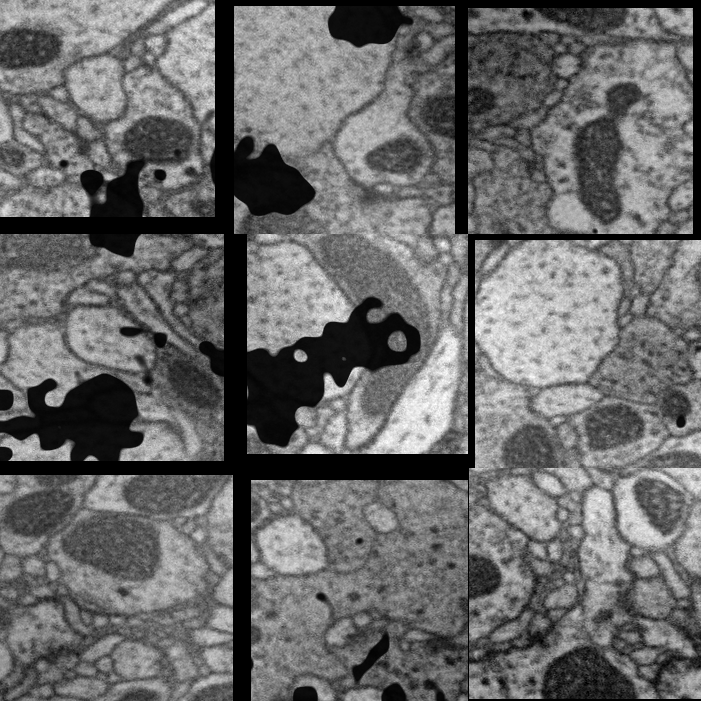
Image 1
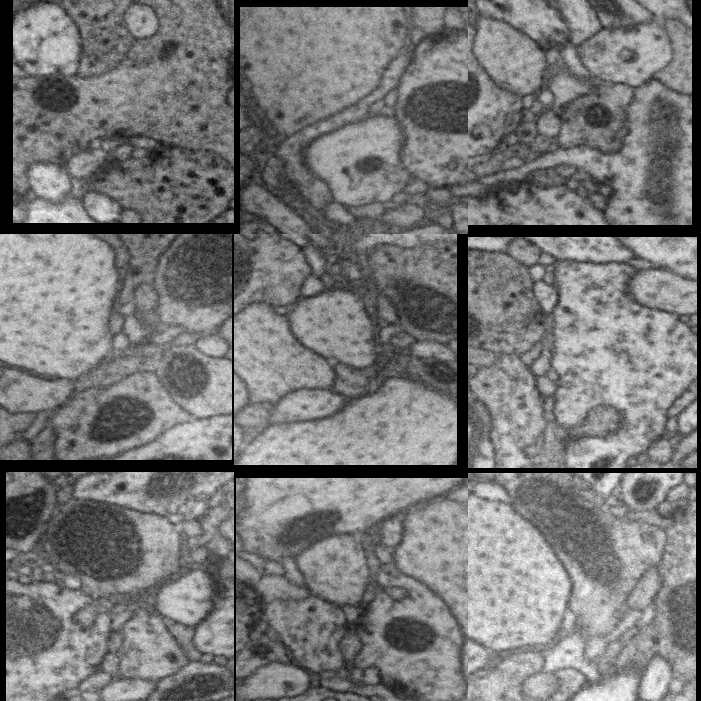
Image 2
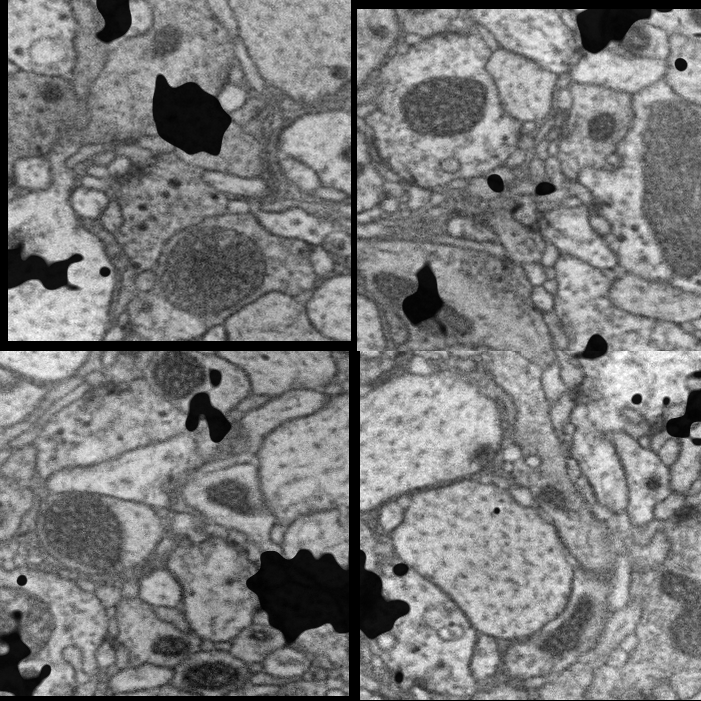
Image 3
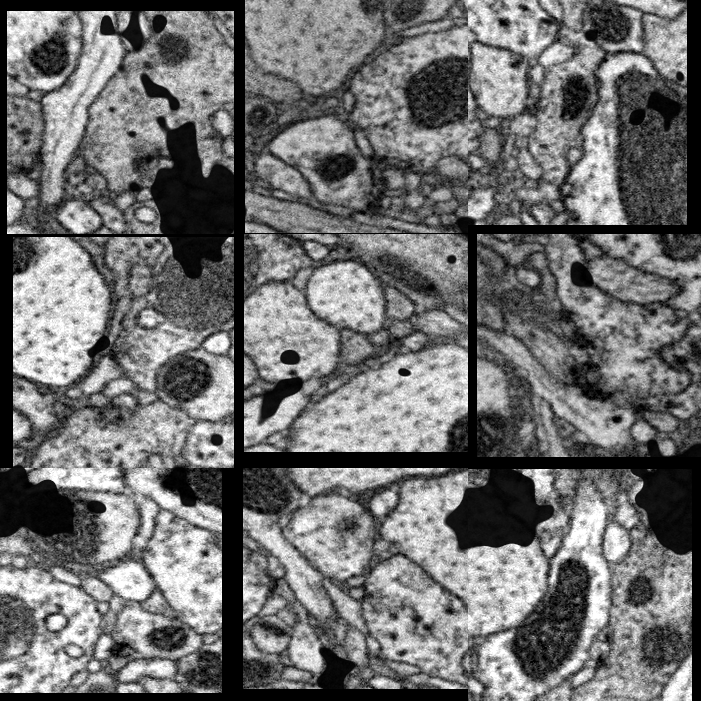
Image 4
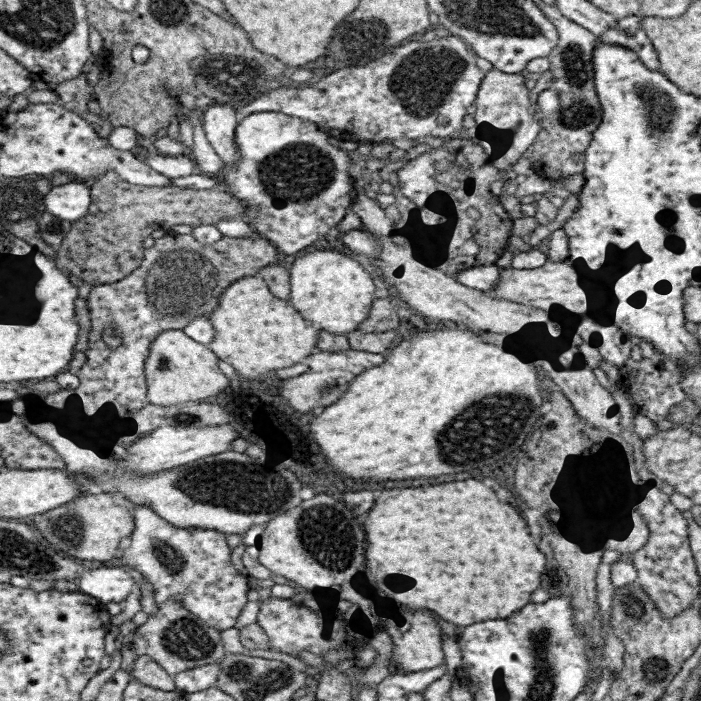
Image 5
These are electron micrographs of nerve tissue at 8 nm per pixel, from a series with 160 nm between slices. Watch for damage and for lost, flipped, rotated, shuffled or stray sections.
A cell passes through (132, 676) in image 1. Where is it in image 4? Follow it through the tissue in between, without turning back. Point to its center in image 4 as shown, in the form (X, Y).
(138, 635)

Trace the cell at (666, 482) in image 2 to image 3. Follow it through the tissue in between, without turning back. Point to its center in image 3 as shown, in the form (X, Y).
(646, 477)

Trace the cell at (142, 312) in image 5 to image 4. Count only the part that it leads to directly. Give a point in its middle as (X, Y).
(205, 285)

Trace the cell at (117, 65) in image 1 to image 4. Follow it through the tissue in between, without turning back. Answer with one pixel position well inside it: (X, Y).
(335, 536)

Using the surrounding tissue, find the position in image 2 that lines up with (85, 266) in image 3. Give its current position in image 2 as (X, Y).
(76, 268)

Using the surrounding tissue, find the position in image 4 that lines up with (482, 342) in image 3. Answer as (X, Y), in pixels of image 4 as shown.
(485, 323)

